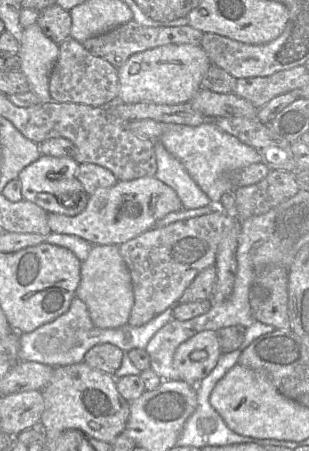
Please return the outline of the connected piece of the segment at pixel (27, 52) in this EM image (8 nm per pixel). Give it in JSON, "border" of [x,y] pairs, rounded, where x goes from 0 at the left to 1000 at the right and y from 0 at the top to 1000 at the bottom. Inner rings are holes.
{"border":[[[120,53],[74,64],[58,113],[65,157],[81,166],[97,202],[133,228],[168,224],[159,204],[159,171],[191,120],[191,100],[155,84]]]}

